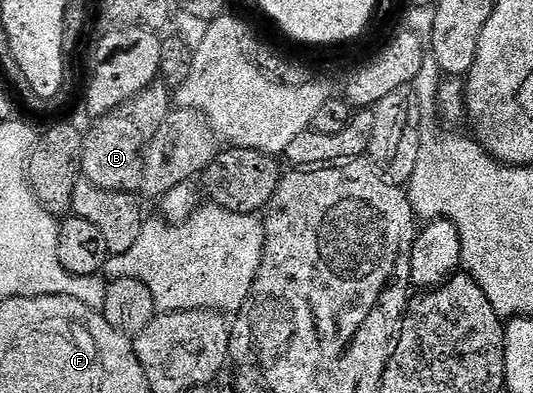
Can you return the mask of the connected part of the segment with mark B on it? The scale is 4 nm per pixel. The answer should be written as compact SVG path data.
M153 84L138 92L126 104L114 112L101 114L92 127L87 127L82 148L81 175L107 190L127 190L136 192L144 179L144 161L148 155L148 145L158 136L162 120L174 108L174 94L164 84Z

